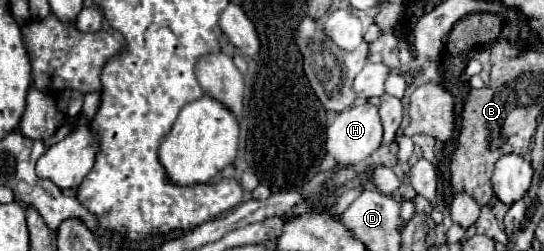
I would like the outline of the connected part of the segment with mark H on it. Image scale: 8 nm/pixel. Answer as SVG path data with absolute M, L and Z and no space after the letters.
M363 103L363 105L357 105L353 109L345 109L335 115L335 119L327 127L325 149L327 149L327 155L333 157L333 161L339 167L355 165L359 161L365 161L373 151L379 149L381 137L383 137L383 125L381 125L377 107L371 103Z

